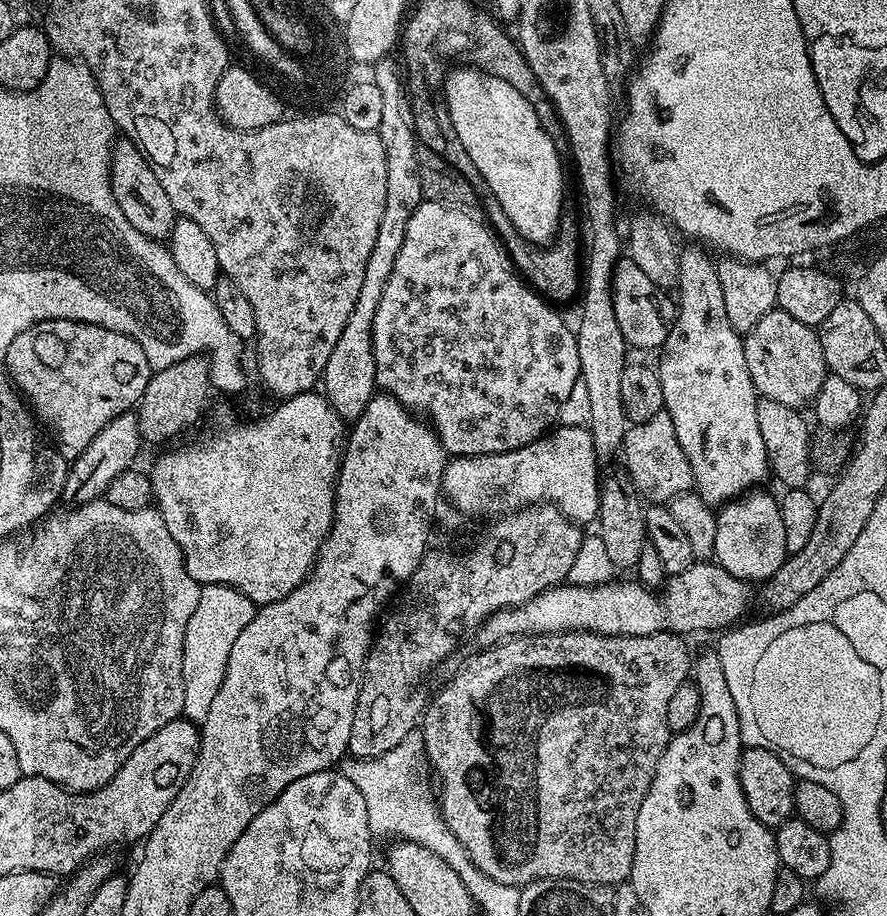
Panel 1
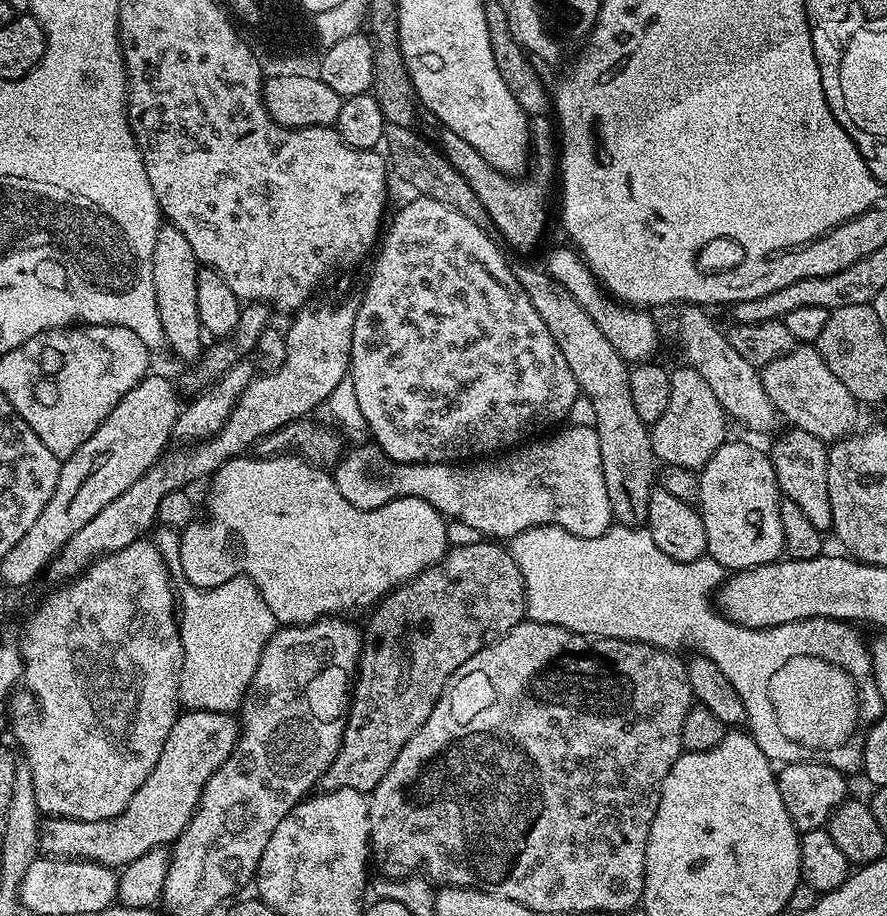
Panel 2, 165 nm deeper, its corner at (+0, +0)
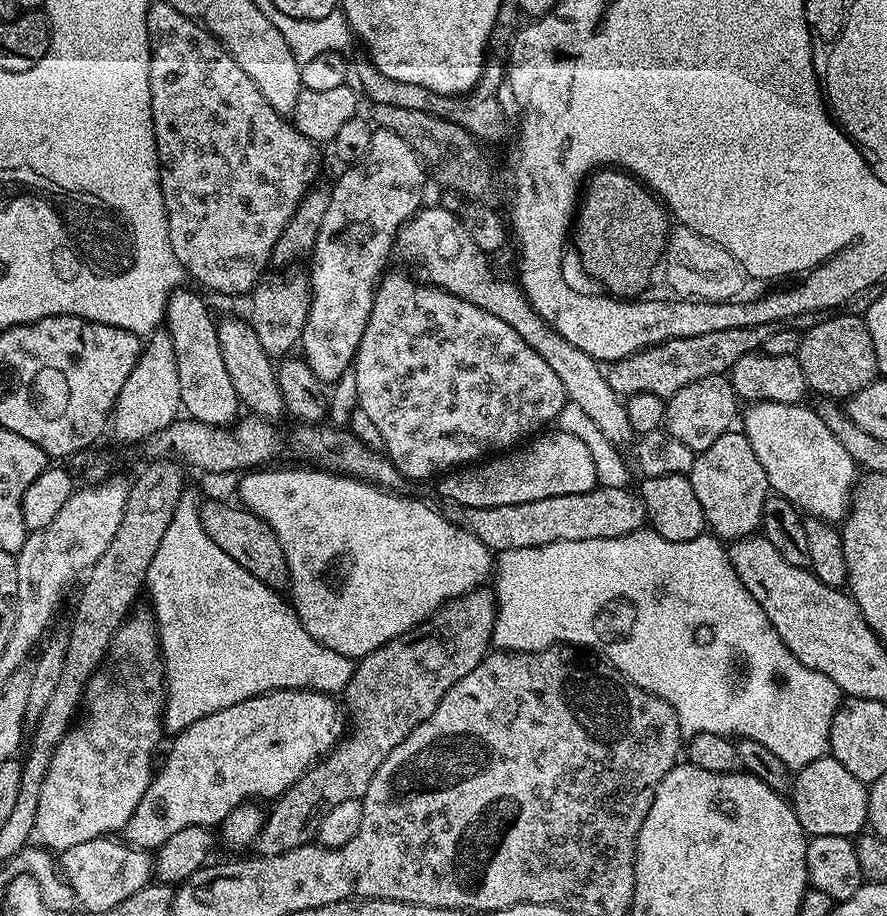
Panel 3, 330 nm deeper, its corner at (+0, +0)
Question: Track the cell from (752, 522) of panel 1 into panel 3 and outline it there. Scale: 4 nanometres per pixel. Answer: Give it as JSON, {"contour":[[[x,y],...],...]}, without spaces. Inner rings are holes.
{"contour":[[[729,430],[714,442],[714,446],[699,453],[690,473],[694,494],[702,502],[705,525],[721,541],[731,542],[751,536],[760,527],[762,506],[770,494],[766,470],[754,454],[743,431]]]}

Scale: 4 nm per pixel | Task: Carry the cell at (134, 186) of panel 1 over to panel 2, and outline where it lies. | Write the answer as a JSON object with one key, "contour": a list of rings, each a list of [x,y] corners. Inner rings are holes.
{"contour":[[[165,223],[158,230],[154,242],[152,273],[154,274],[154,298],[158,302],[158,316],[162,322],[167,347],[176,356],[195,362],[202,355],[202,329],[198,314],[198,274],[201,263],[196,259],[194,246],[186,242],[186,234],[173,224]]]}

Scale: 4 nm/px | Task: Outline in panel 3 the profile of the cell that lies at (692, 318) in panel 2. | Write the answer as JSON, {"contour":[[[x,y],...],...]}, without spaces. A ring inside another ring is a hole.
{"contour":[[[749,403],[743,409],[742,431],[750,442],[762,470],[766,470],[768,487],[786,498],[801,513],[825,522],[840,522],[848,515],[850,501],[858,479],[858,465],[850,458],[842,442],[830,432],[821,413],[807,408],[807,403]]]}

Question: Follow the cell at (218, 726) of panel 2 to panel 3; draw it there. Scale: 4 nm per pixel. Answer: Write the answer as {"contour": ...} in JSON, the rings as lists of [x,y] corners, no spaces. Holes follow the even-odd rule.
{"contour":[[[280,688],[276,692],[268,692],[264,696],[255,696],[246,702],[238,702],[234,706],[226,706],[226,710],[218,710],[214,714],[206,714],[206,718],[198,718],[190,726],[186,726],[181,732],[175,733],[172,749],[168,752],[168,761],[164,765],[159,765],[158,771],[153,775],[152,781],[148,784],[146,794],[142,794],[142,802],[138,802],[138,810],[130,814],[130,822],[122,829],[122,836],[131,847],[145,850],[155,850],[166,842],[166,838],[171,838],[173,834],[178,834],[178,830],[186,830],[186,826],[219,826],[223,824],[235,808],[240,804],[255,801],[256,796],[265,796],[268,802],[275,801],[290,786],[294,786],[308,772],[309,768],[317,760],[323,760],[337,744],[340,743],[346,732],[346,712],[343,707],[335,704],[333,697],[327,692],[314,692],[311,690],[301,690],[298,688]]]}

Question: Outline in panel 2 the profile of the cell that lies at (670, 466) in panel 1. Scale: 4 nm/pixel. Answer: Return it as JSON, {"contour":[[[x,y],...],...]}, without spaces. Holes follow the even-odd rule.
{"contour":[[[687,366],[673,367],[670,386],[670,406],[666,406],[666,414],[662,414],[662,418],[658,418],[650,428],[654,457],[661,465],[670,468],[699,470],[725,444],[724,431],[727,430],[729,421],[724,407],[720,405],[718,398],[714,398],[714,390],[706,386],[706,378],[702,378],[698,370]]]}

